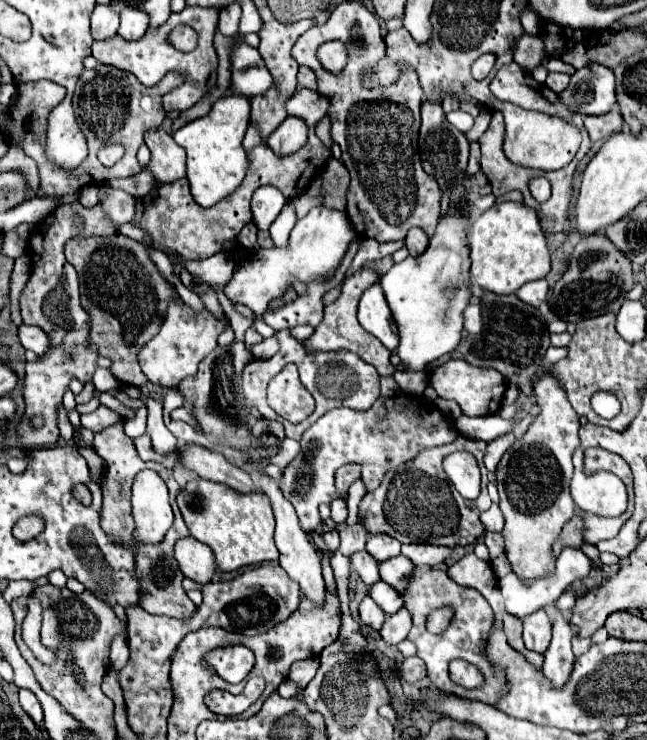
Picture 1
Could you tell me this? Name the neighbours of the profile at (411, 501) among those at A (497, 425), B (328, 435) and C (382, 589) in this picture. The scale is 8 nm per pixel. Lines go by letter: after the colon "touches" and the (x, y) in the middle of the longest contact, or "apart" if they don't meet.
A: touches (472, 438)
B: touches (411, 460)
C: apart

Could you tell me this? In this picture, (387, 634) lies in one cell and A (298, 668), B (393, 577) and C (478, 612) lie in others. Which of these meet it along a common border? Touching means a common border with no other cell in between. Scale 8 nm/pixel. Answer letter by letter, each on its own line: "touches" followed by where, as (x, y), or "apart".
A: apart
B: apart
C: touches (411, 619)

